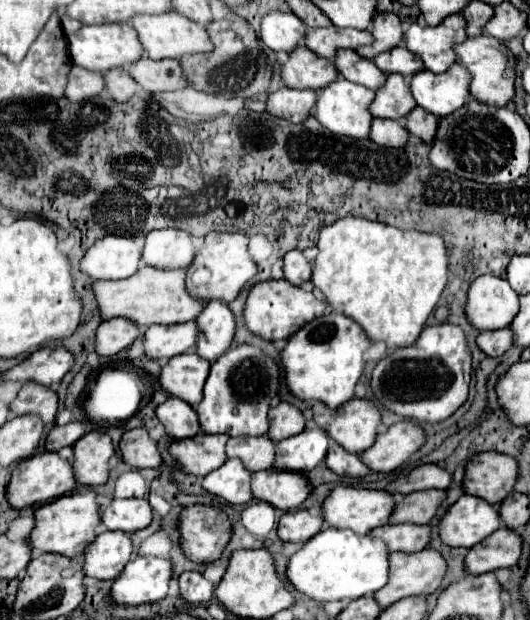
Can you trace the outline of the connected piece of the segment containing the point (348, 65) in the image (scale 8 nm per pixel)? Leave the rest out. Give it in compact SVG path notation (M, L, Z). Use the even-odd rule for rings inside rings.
M337 50L333 64L343 78L347 78L349 82L357 82L369 90L377 90L377 86L385 82L385 74L377 70L373 60L361 58L355 50Z

